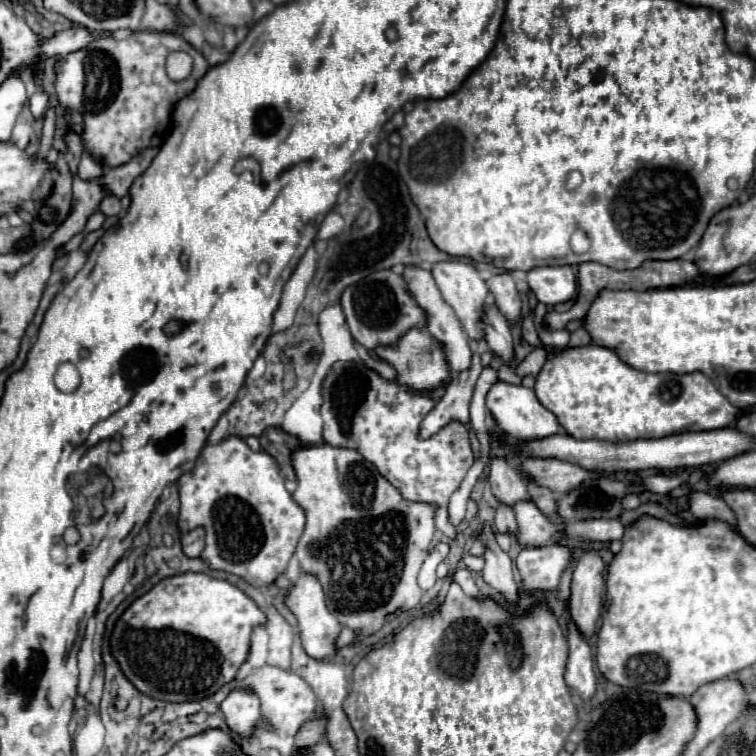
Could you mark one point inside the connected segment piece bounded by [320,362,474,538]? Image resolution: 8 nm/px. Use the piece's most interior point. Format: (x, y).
(381, 420)

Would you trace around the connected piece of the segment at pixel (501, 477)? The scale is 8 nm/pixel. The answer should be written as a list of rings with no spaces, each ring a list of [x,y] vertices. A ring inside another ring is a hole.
[[[494,456],[494,460],[490,460],[490,484],[494,496],[504,504],[512,506],[518,500],[528,498],[526,486],[518,470],[502,456]]]

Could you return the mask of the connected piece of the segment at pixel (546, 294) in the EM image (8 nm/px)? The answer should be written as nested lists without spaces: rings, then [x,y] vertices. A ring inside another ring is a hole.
[[[570,266],[534,268],[528,272],[528,284],[538,302],[546,306],[564,304],[578,294],[578,278]]]

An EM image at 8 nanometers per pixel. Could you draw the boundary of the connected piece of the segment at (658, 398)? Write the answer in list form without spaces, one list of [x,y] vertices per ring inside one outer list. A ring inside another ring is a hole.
[[[590,344],[586,348],[572,348],[562,354],[550,356],[536,380],[538,400],[550,408],[572,436],[596,438],[606,442],[630,442],[640,438],[664,438],[678,432],[696,432],[696,430],[718,430],[732,426],[738,418],[738,408],[734,408],[726,396],[702,374],[648,374],[634,370],[620,356],[604,346]]]

